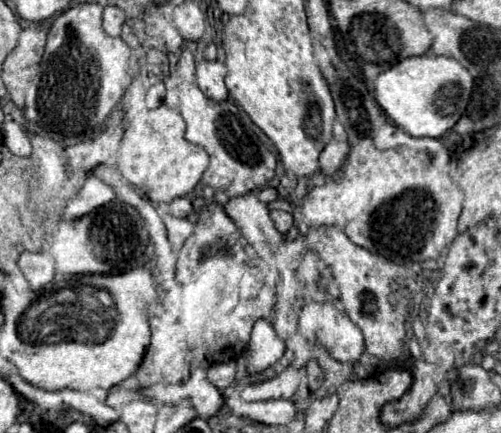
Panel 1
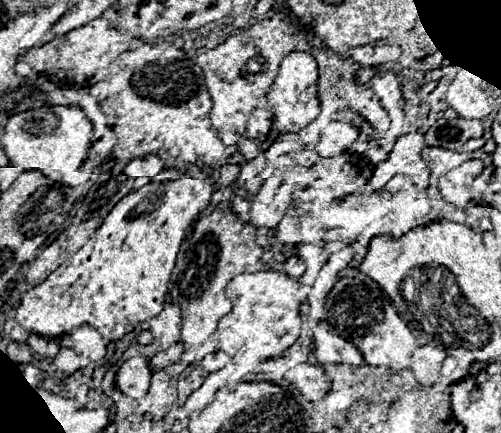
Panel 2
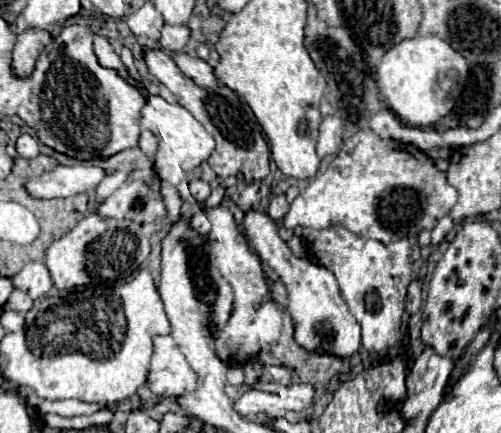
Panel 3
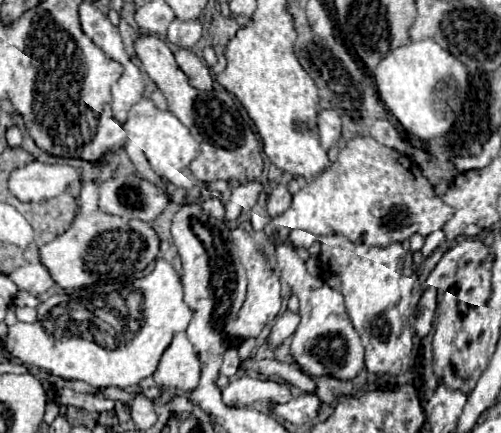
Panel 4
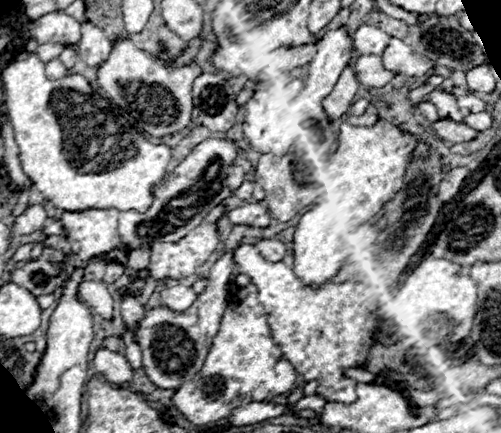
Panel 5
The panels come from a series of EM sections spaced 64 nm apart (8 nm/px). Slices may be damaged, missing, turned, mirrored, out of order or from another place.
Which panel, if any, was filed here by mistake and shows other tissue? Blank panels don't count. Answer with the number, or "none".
none

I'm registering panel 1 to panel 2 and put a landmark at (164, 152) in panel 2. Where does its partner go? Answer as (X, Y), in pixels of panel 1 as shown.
(337, 175)

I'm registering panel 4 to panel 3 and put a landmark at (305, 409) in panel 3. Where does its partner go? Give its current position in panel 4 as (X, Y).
(303, 419)

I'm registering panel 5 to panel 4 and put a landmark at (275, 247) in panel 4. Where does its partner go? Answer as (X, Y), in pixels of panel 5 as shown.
(230, 242)

